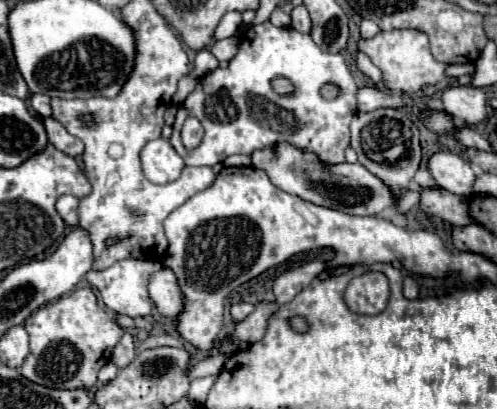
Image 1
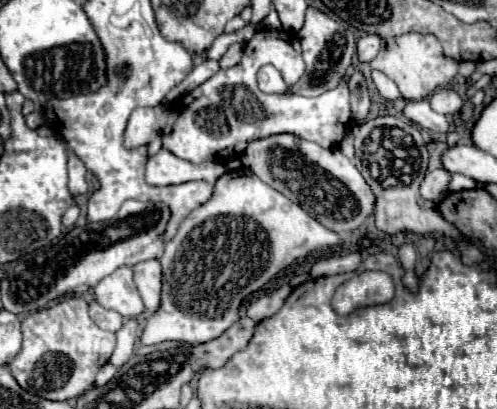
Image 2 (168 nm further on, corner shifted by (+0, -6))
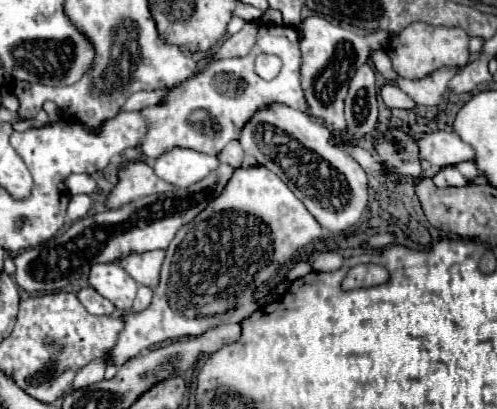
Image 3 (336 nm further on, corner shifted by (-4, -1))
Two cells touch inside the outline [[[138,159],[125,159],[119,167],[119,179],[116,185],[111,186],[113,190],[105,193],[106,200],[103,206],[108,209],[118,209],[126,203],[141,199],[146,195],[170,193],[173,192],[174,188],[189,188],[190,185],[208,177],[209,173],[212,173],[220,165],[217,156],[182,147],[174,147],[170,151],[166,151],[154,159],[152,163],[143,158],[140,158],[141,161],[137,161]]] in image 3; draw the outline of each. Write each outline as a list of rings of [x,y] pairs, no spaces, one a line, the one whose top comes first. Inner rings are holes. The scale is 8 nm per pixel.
[[[174,147],[152,161],[155,175],[174,188],[189,188],[208,177],[218,165],[217,156],[182,147]]]
[[[140,158],[125,159],[119,167],[118,181],[111,186],[113,190],[105,193],[103,206],[118,209],[135,199],[146,195],[173,192],[174,186],[155,175],[151,161]]]

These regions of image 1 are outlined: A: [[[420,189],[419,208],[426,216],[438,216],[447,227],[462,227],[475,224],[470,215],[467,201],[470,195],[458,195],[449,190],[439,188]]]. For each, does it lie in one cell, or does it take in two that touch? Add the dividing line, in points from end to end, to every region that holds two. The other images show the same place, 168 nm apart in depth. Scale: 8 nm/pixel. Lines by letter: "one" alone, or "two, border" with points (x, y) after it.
A: one

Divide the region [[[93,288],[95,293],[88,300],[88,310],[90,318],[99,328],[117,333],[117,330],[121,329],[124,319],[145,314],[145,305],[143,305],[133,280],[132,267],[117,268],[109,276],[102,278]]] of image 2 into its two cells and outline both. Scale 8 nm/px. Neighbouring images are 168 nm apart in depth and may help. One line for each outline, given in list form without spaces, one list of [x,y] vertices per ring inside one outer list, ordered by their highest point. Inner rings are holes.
[[[121,266],[95,285],[92,297],[104,308],[115,310],[124,319],[145,314],[145,305],[133,280],[133,269]]]
[[[92,297],[88,300],[88,310],[90,318],[95,322],[95,324],[97,324],[97,326],[99,326],[99,328],[114,333],[117,333],[117,330],[121,329],[124,316],[115,312],[115,310],[110,310],[100,306]]]

